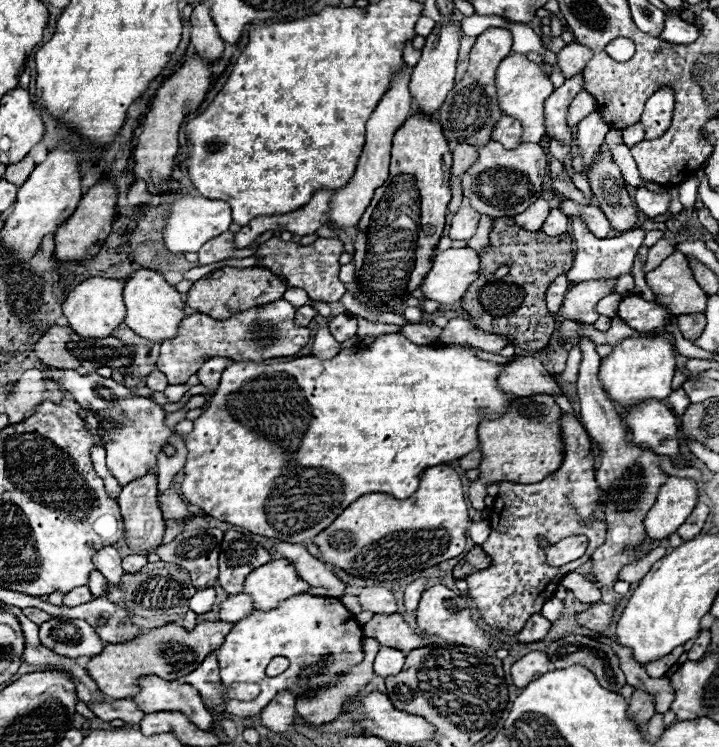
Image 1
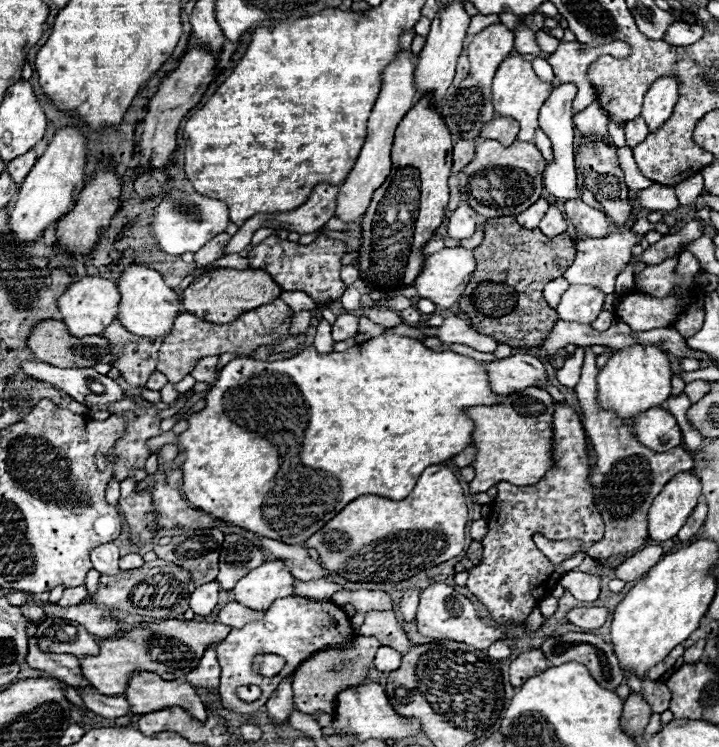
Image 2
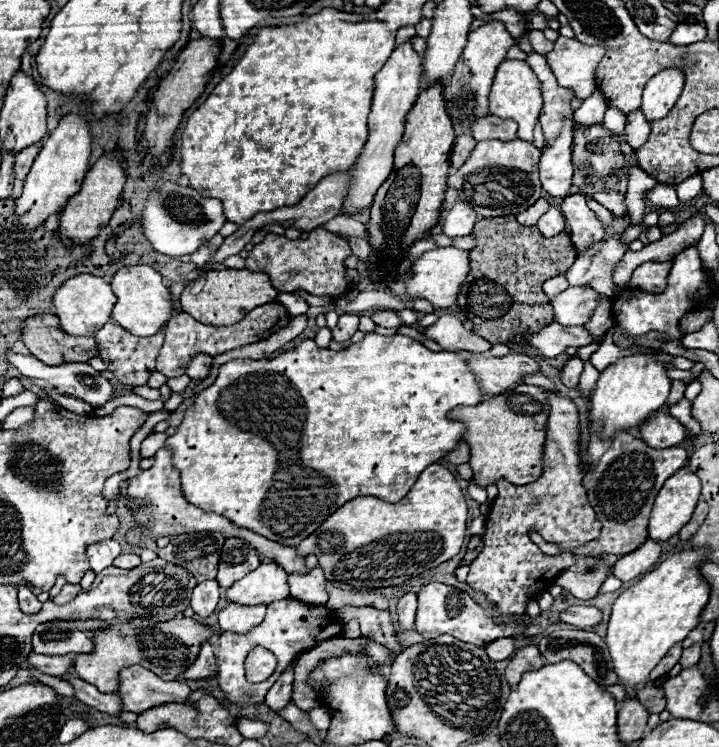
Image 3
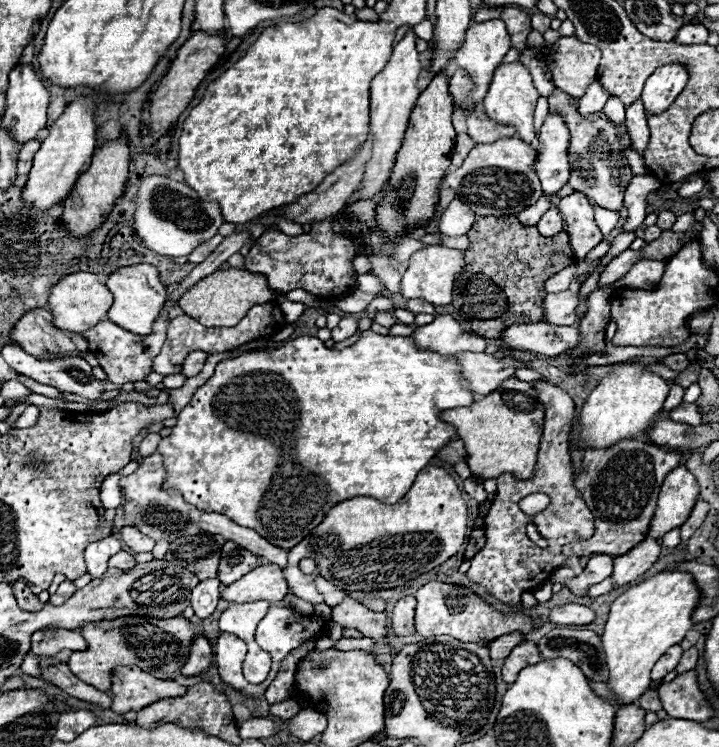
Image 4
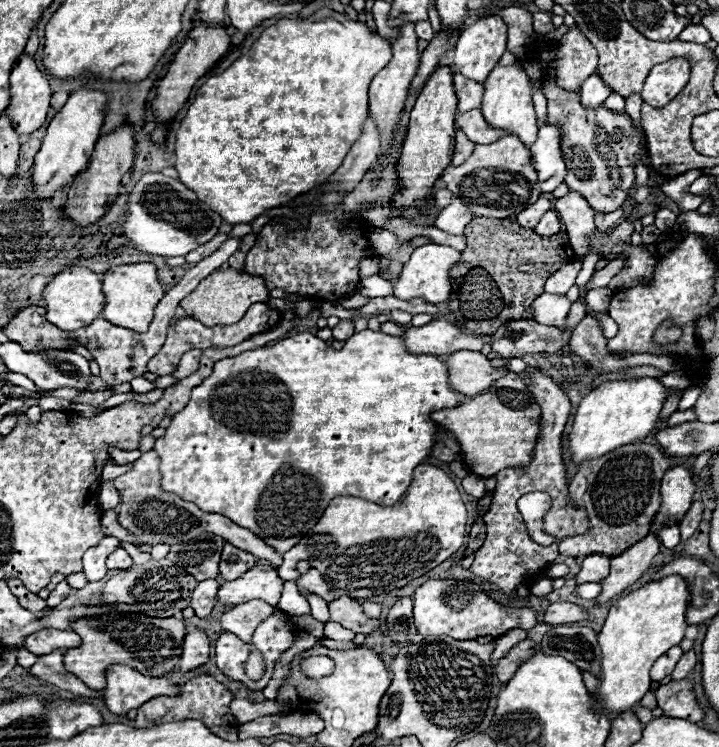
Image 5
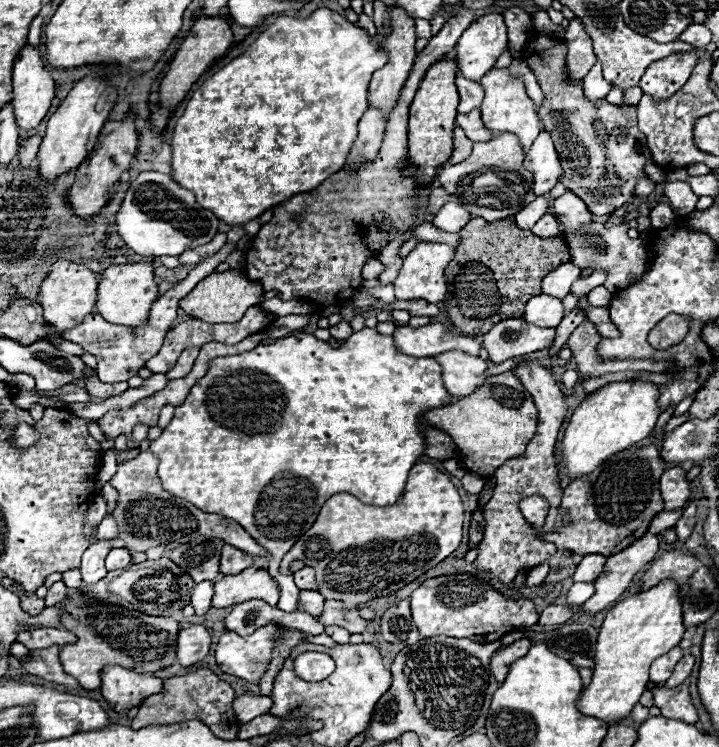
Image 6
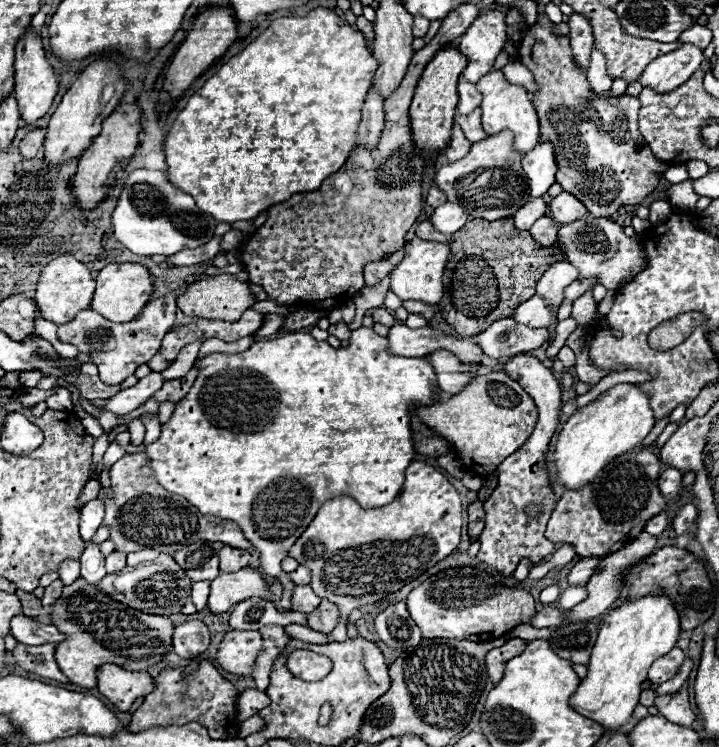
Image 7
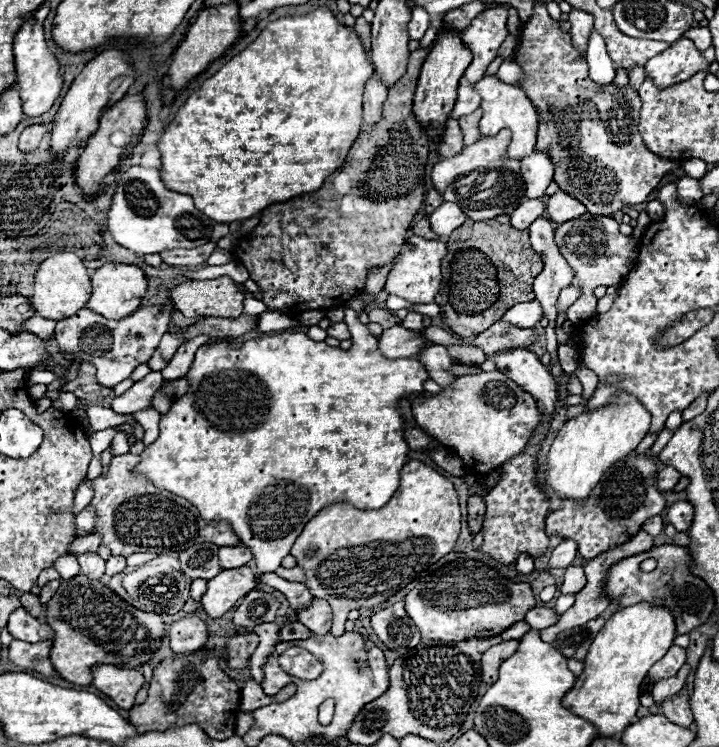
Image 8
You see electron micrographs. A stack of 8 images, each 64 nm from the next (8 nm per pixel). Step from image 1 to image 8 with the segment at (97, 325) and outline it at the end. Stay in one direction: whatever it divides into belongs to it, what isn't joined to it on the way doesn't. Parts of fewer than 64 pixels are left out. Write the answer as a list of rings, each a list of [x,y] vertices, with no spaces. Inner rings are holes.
[[[60,252],[54,254],[52,258],[44,260],[36,272],[34,280],[34,296],[30,298],[32,308],[48,320],[64,320],[76,314],[76,310],[86,308],[86,302],[92,294],[92,284],[90,284],[90,272],[82,264],[82,260],[72,254],[72,252]]]

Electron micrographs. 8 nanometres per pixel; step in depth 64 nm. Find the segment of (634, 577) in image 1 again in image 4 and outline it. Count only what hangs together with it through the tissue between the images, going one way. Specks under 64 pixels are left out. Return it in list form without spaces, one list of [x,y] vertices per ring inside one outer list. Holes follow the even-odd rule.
[[[648,536],[644,542],[640,542],[640,546],[632,548],[632,552],[614,558],[612,580],[616,582],[618,588],[636,580],[658,560],[658,556],[660,556],[660,544],[658,540]]]

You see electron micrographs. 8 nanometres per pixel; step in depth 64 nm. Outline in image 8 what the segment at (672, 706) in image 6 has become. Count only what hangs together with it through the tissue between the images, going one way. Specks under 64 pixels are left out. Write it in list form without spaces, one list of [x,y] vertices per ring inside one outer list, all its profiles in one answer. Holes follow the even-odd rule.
[[[680,690],[680,692],[674,694],[672,698],[666,698],[666,700],[660,704],[660,710],[662,710],[662,714],[664,714],[670,722],[674,722],[674,724],[678,724],[678,726],[686,726],[686,728],[688,728],[688,726],[694,722],[686,690]]]

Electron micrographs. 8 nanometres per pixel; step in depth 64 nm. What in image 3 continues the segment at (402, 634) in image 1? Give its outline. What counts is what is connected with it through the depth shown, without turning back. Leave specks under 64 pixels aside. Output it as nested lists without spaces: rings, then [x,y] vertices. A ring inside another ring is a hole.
[[[344,606],[336,610],[338,618],[346,624],[352,618],[358,618],[362,636],[372,638],[378,644],[388,646],[392,652],[402,652],[404,646],[400,644],[398,630],[394,626],[394,620],[388,610],[374,610],[374,608],[354,608],[354,606]]]

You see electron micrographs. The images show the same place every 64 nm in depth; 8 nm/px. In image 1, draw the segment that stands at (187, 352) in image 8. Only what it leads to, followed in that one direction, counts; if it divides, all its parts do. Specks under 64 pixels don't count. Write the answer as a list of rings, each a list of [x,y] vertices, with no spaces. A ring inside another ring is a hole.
[[[216,356],[216,358],[210,358],[208,362],[204,362],[202,370],[196,374],[200,378],[200,382],[210,388],[210,390],[216,390],[218,384],[220,384],[220,378],[222,378],[222,372],[226,370],[226,366],[232,364],[230,358],[222,358],[222,356]]]

